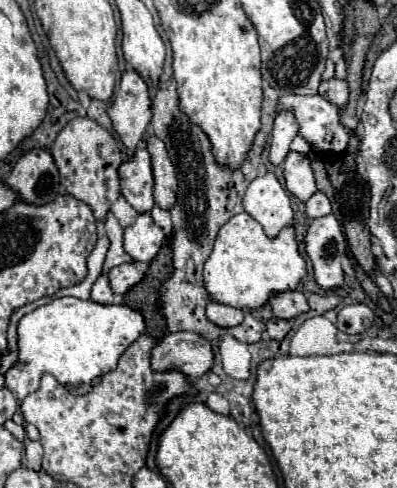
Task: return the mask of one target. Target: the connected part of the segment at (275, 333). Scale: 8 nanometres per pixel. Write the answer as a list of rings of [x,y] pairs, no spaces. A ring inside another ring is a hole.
[[[273,317],[273,319],[267,321],[267,333],[269,333],[271,339],[277,339],[277,341],[285,339],[285,335],[289,333],[289,329],[291,329],[291,321],[287,321],[287,319]]]

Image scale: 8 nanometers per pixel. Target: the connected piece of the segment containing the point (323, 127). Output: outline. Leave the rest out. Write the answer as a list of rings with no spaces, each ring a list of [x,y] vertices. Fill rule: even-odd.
[[[285,95],[279,109],[293,109],[299,121],[299,133],[315,147],[317,153],[341,153],[347,149],[349,133],[339,123],[339,109],[321,95]]]

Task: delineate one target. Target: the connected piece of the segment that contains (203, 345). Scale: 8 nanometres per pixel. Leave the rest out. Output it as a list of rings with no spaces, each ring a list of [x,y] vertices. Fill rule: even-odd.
[[[191,331],[167,333],[151,351],[153,371],[181,371],[187,379],[199,379],[213,367],[211,343]]]

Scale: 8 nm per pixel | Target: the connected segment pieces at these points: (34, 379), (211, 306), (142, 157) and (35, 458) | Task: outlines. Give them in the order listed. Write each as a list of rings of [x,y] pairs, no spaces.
[[[75,297],[53,299],[47,305],[37,307],[35,311],[21,317],[17,325],[17,361],[5,373],[5,387],[17,397],[25,399],[31,391],[39,389],[39,381],[45,373],[53,375],[61,385],[81,385],[91,383],[95,377],[109,373],[117,367],[117,359],[121,353],[145,331],[145,323],[141,313],[133,311],[127,305],[99,305],[93,301],[83,301]]]
[[[209,301],[207,303],[207,317],[209,317],[209,321],[213,321],[219,327],[235,327],[235,325],[243,323],[245,311],[237,309],[237,307],[227,307],[223,303]]]
[[[139,143],[135,155],[119,167],[121,195],[137,213],[147,213],[153,207],[153,171],[145,143]]]
[[[27,441],[25,455],[27,455],[27,467],[33,471],[41,471],[41,455],[43,455],[41,443],[39,441]]]

